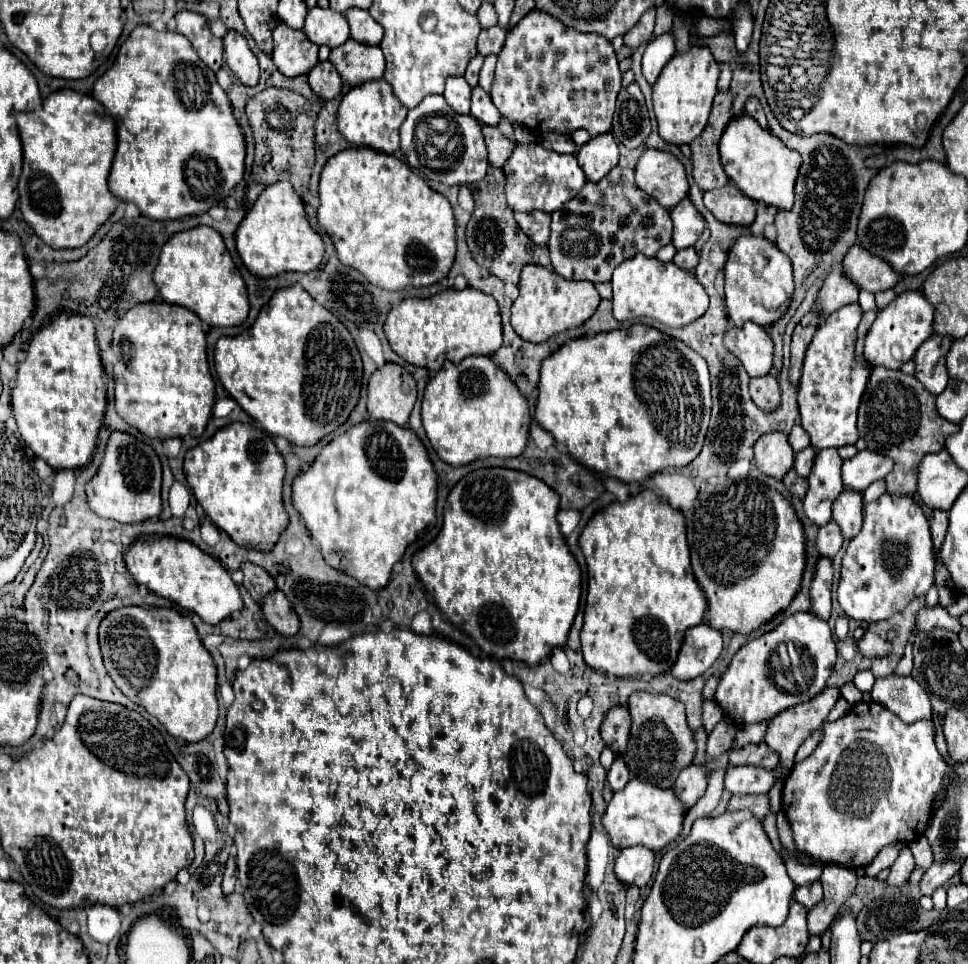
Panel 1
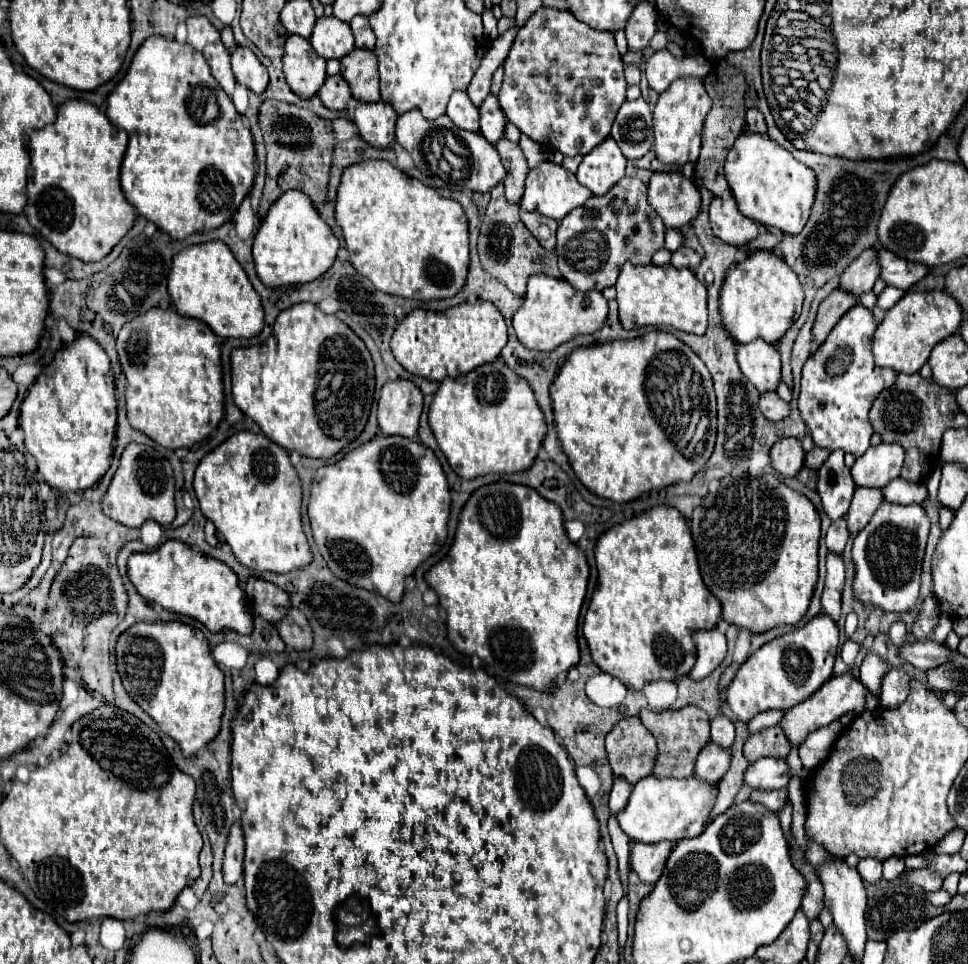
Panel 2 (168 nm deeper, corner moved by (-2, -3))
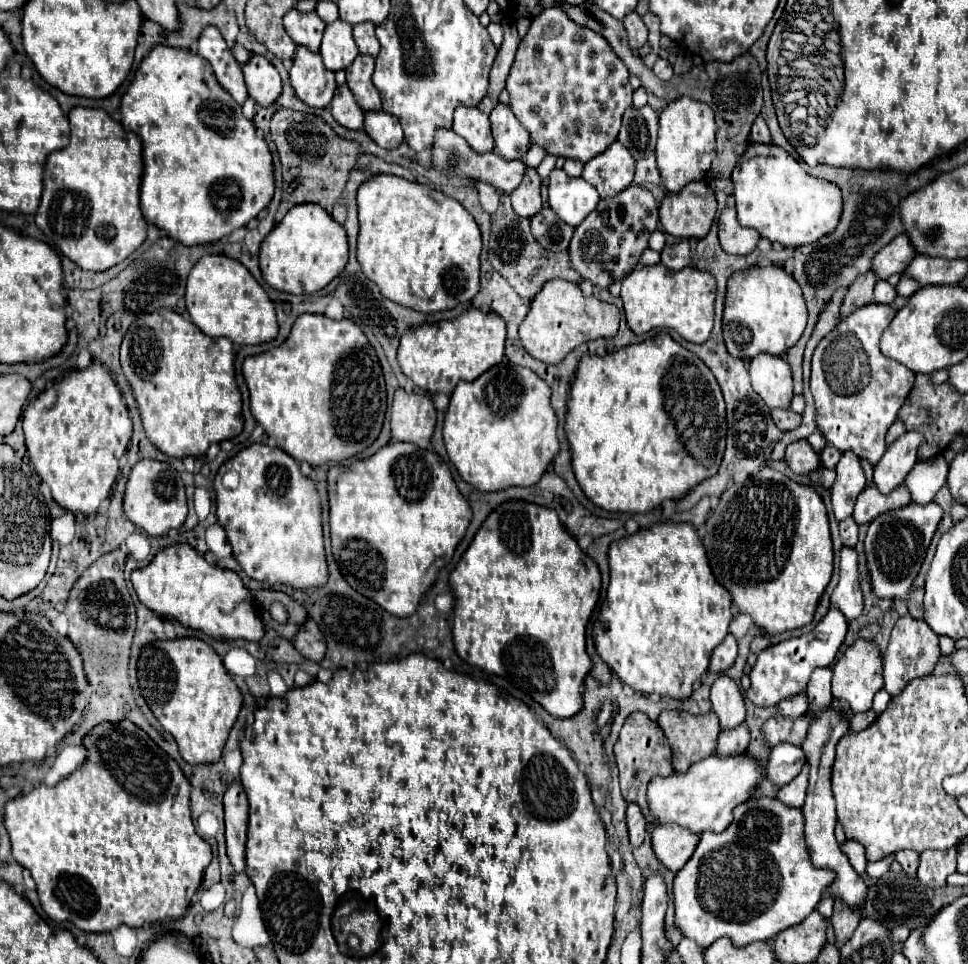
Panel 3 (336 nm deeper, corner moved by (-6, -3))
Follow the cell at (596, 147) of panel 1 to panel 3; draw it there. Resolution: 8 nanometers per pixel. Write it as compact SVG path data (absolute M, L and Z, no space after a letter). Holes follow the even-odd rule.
M617 140L593 160L585 164L583 180L587 180L601 198L611 198L633 182L635 160L631 152Z

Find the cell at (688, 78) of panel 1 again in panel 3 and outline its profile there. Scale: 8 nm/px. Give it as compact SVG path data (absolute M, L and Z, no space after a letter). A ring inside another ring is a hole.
M681 96L667 104L659 114L659 138L657 138L657 166L661 172L661 184L667 192L679 192L683 184L701 180L715 156L715 116L713 110L689 96Z

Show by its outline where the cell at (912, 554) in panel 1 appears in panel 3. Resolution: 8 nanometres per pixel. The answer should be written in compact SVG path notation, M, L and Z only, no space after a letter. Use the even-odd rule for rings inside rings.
M911 502L899 510L889 510L877 516L869 524L867 538L865 538L865 562L869 570L871 590L877 598L907 600L911 584L923 564L925 552L929 548L929 542L933 538L933 532L941 516L943 516L943 510L935 502L929 502L925 506Z

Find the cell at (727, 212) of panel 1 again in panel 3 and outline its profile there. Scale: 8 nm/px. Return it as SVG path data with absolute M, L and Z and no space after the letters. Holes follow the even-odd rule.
M727 202L719 216L719 240L727 254L749 254L759 242L759 232L753 228L743 228L737 222L737 210L733 202Z

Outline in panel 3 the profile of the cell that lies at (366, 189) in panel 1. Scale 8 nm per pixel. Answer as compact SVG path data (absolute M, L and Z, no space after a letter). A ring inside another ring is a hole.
M375 174L359 186L357 208L357 260L363 274L379 286L383 296L419 312L441 312L471 300L479 292L481 232L463 204L431 186L409 182L395 174Z

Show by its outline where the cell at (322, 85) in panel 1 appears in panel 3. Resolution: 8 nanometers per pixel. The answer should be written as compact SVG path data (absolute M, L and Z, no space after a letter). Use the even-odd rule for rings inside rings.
M347 84L343 86L337 86L335 90L335 96L331 100L331 114L333 118L345 126L345 128L351 128L351 130L359 130L363 128L363 110L357 106L351 90Z

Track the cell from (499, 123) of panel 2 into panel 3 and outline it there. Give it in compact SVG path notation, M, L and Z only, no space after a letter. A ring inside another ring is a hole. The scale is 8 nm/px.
M497 104L489 114L489 120L491 120L493 140L495 140L495 150L507 160L523 158L531 138L529 132L515 118L511 108L507 104Z

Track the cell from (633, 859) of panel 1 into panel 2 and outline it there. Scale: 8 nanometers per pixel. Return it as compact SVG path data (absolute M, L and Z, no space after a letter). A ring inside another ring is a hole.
M635 842L635 846L631 848L631 862L629 864L643 882L655 884L659 880L659 876L663 874L667 856L671 854L673 846L675 844L667 844L667 842L659 842L659 844Z

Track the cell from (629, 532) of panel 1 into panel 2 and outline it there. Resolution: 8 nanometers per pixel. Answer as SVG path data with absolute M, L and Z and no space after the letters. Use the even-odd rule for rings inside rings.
M655 506L605 532L595 546L599 568L597 590L589 602L583 634L593 662L607 674L619 678L629 690L641 690L647 682L679 680L695 664L695 630L711 630L721 618L721 602L709 592L699 574L697 554L687 520L679 510Z

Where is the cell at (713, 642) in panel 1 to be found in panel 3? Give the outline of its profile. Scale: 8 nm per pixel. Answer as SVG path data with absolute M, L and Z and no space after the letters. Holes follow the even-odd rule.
M727 634L725 640L713 650L713 656L709 662L709 672L719 674L719 672L731 668L735 658L737 658L737 642L735 642L733 634Z

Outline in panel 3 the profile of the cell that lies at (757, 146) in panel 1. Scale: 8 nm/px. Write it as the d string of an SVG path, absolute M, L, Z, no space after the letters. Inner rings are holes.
M749 144L745 154L739 160L739 172L733 172L733 196L737 202L737 218L741 226L753 228L759 236L779 242L781 246L803 246L811 244L817 238L833 232L835 224L839 222L839 208L841 208L841 192L833 182L823 178L815 178L807 174L801 164L783 148L775 144Z

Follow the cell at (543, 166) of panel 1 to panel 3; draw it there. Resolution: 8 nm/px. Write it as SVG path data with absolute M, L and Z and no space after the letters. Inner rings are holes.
M553 168L549 174L549 208L569 226L579 226L599 204L597 190L583 178L571 178L565 170Z

